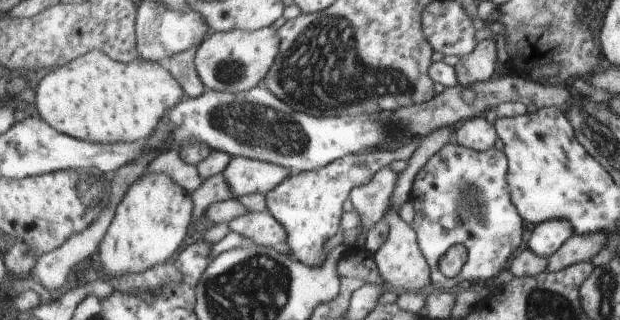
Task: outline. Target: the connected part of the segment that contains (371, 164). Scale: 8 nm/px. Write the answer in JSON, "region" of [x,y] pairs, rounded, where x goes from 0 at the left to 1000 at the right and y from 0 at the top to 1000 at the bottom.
{"region":[[[666,425],[666,434],[655,441],[637,469],[608,469],[594,481],[565,484],[516,531],[469,547],[444,594],[434,597],[429,606],[429,647],[465,716],[466,800],[502,834],[523,828],[527,809],[524,759],[544,728],[553,691],[550,672],[553,672],[553,641],[563,622],[563,597],[573,591],[573,578],[592,578],[608,534],[634,503],[658,500],[679,453],[681,431],[681,425]]]}

